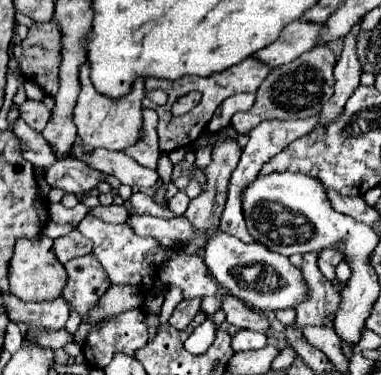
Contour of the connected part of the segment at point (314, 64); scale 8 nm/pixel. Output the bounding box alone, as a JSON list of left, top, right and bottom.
[232,46,336,134]

